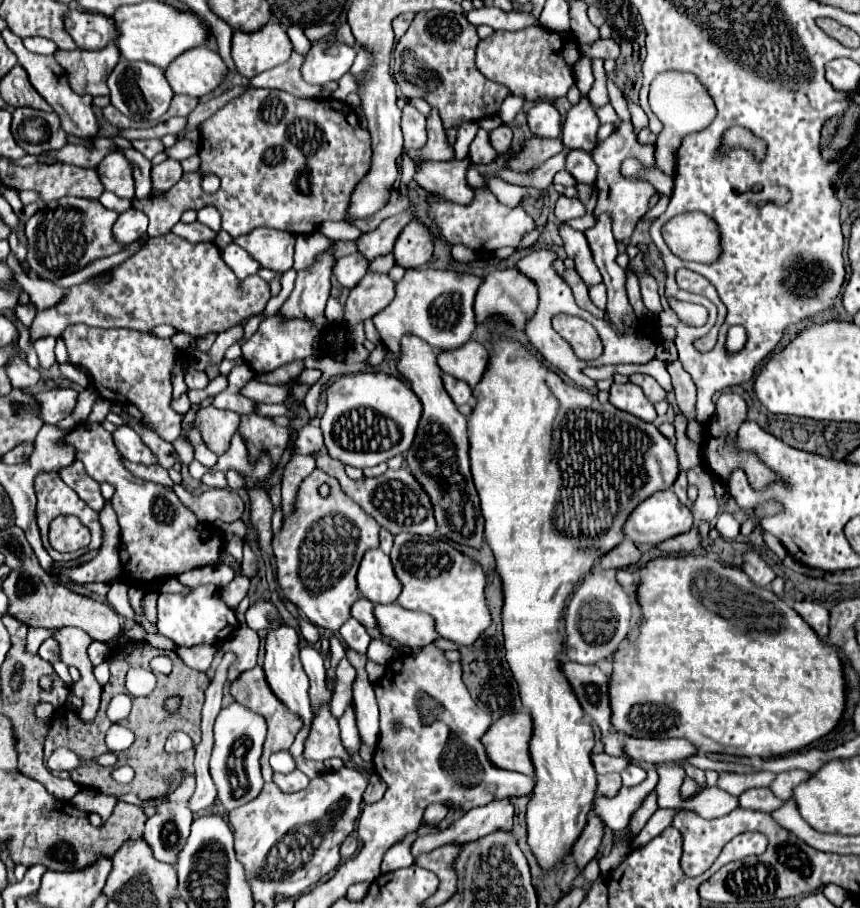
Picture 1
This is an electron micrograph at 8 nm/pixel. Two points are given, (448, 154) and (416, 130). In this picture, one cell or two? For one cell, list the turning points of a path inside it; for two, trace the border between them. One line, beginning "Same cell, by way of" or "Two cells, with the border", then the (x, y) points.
Two cells, with the border (405, 149), (417, 150), (423, 148), (426, 145), (426, 142), (428, 141), (426, 115)

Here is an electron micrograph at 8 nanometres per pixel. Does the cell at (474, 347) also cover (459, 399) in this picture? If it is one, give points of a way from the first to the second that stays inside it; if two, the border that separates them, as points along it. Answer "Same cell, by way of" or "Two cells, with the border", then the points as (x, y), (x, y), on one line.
Two cells, with the border (442, 373), (449, 374), (450, 376), (457, 378), (458, 380), (463, 380), (466, 384), (469, 384), (473, 389)

